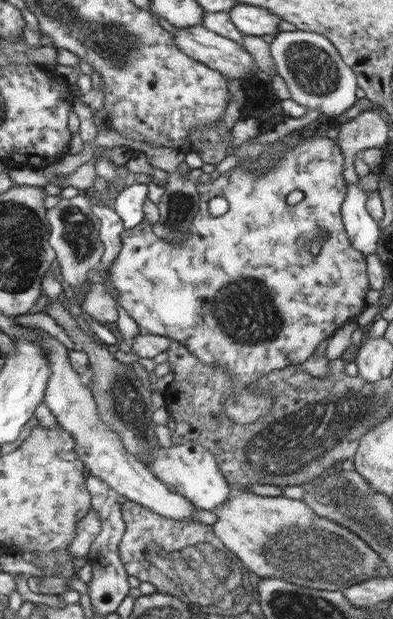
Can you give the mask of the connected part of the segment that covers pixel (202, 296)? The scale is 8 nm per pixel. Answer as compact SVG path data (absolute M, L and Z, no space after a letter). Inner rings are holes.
M311 136L311 137L303 137L303 140L299 140L299 142L295 142L293 144L293 148L285 148L285 152L281 152L281 154L277 155L277 160L275 160L275 164L271 164L269 168L267 168L267 173L265 170L263 172L259 172L257 168L247 168L245 165L237 165L229 172L225 172L224 174L220 174L217 176L215 180L208 180L206 178L201 179L196 184L196 191L198 195L198 204L199 208L197 210L197 214L195 214L193 220L189 223L188 231L186 232L186 239L183 239L183 242L180 242L180 246L177 243L172 243L171 241L166 241L161 237L157 236L155 232L151 232L151 226L149 226L148 222L141 221L139 224L133 226L130 229L123 229L120 232L120 251L116 256L116 259L113 260L111 267L109 267L109 288L115 291L117 295L117 302L121 305L121 308L125 310L125 312L137 323L137 326L140 326L142 329L145 329L147 333L156 334L157 336L166 336L171 340L175 340L180 342L181 344L185 345L185 348L188 349L193 356L197 357L199 361L203 364L214 364L215 367L221 367L226 371L230 372L230 375L233 377L234 383L234 392L232 392L232 396L230 398L226 398L224 400L224 410L223 414L225 416L229 416L229 420L235 420L235 424L250 424L257 422L261 416L265 416L267 414L267 408L270 407L270 397L262 393L262 390L256 388L255 382L258 378L261 378L267 372L271 372L271 370L281 369L283 366L289 366L293 364L302 363L305 359L308 359L310 355L313 353L313 350L317 348L317 344L321 344L323 340L328 339L338 328L341 328L344 324L351 322L359 312L361 312L361 298L363 298L363 308L365 308L365 294L367 294L367 276L365 276L365 262L363 262L363 255L361 252L357 250L357 248L353 248L353 244L348 239L348 233L345 232L343 228L343 223L341 222L341 206L345 200L345 194L347 194L347 186L343 182L342 178L342 171L344 166L343 154L340 152L339 146L335 145L333 140L329 140L327 137L318 137L318 136ZM291 190L300 190L303 193L303 200L301 202L297 202L294 206L287 206L285 203L285 198L291 192ZM213 197L223 198L227 201L227 212L222 216L215 216L215 218L211 218L208 214L208 201ZM317 235L325 235L326 238L322 240L319 252L313 256L308 251L308 246L310 242L317 236Z

